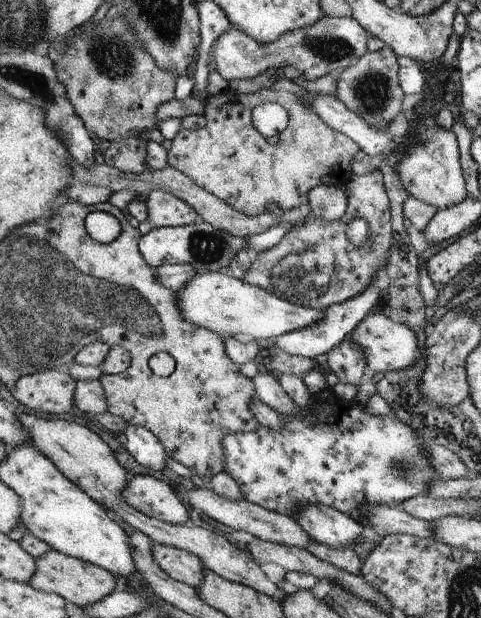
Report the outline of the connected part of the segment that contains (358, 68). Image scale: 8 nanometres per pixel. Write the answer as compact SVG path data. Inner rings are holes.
M385 46L380 51L366 52L350 68L344 68L338 73L336 97L350 111L362 117L362 121L376 129L389 127L392 119L405 109L406 103L398 81L398 56L390 47Z

